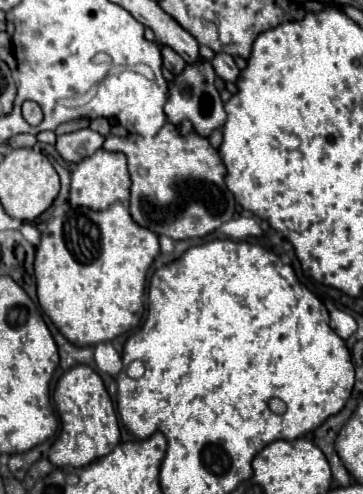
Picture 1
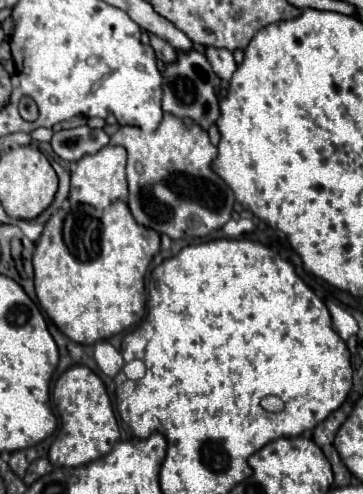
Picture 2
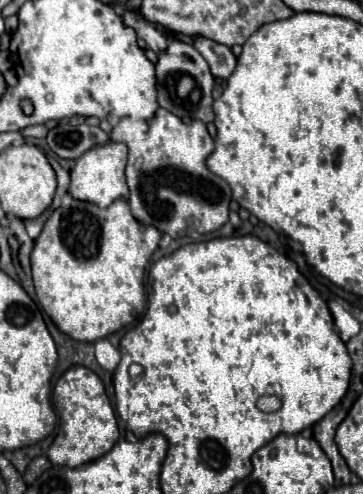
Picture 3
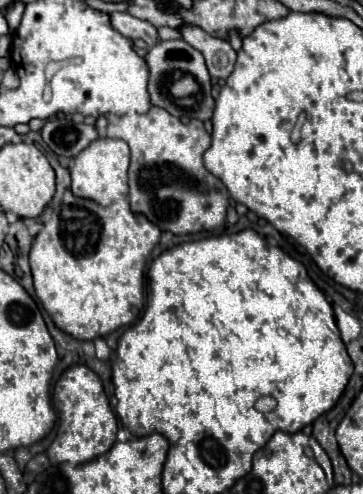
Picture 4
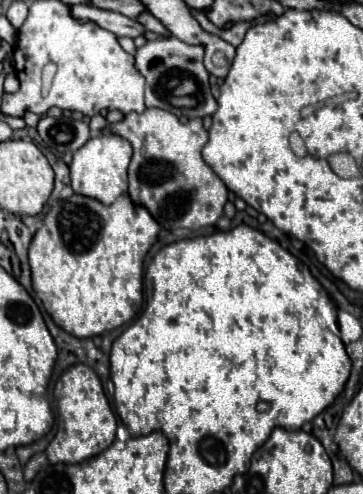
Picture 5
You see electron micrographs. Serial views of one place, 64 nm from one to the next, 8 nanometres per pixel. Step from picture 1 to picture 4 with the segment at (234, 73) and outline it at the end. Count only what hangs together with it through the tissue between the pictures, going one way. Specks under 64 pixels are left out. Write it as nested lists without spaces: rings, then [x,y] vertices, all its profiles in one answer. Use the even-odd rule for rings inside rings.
[[[178,28],[182,40],[200,50],[206,58],[206,68],[214,78],[226,78],[234,70],[236,52],[226,40],[216,40],[216,36],[208,36],[202,28]]]

